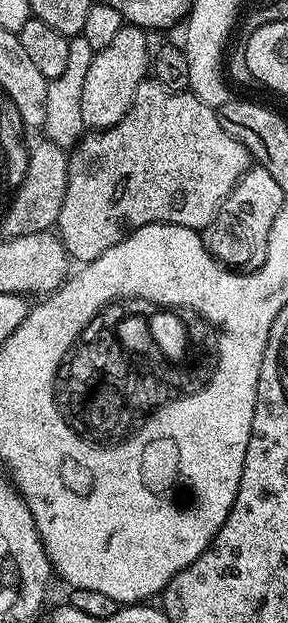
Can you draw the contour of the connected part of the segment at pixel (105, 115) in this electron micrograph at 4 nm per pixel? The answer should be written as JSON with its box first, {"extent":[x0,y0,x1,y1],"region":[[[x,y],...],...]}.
{"extent":[81,24,152,131],"region":[[[123,24],[111,43],[95,50],[81,93],[81,115],[87,131],[112,128],[120,124],[120,120],[124,120],[126,113],[133,108],[136,88],[147,77],[152,66],[152,45],[146,36],[145,29]]]}

